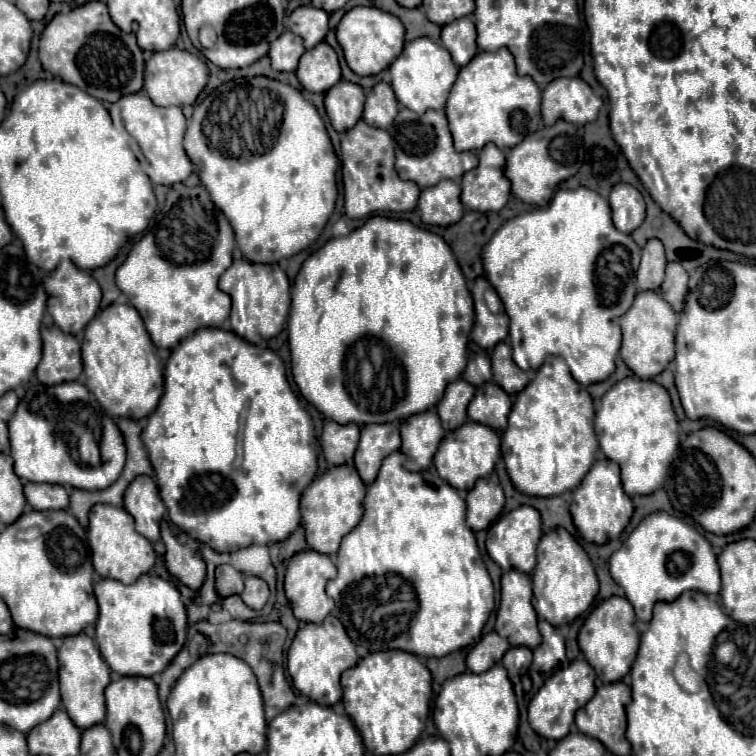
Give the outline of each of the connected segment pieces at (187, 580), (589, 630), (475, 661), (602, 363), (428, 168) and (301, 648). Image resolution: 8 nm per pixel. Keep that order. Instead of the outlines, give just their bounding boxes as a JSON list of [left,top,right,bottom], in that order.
[[161,520,205,590],[579,596,639,682],[465,632,509,674],[483,188,641,386],[389,108,478,188],[287,616,357,706]]

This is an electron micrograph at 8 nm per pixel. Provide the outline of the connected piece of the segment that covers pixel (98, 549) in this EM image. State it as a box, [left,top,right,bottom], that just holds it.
[89,504,155,582]

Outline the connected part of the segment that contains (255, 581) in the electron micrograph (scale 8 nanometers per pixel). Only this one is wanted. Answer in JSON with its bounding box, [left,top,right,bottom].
[241,576,269,610]

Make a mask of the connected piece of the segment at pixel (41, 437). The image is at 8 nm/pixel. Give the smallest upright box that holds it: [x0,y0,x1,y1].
[9,382,125,490]

